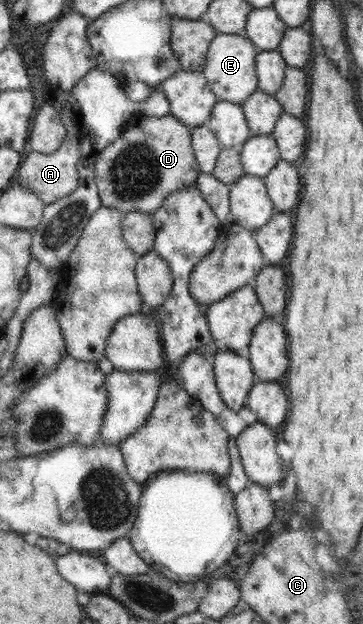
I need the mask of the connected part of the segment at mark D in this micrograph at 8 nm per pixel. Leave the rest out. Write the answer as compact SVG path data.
M172 113L162 117L132 115L130 121L124 125L122 135L100 152L95 166L95 180L101 204L104 207L113 207L123 214L128 211L141 211L151 215L162 207L164 199L172 191L194 187L199 173L191 142L191 129L180 123Z

